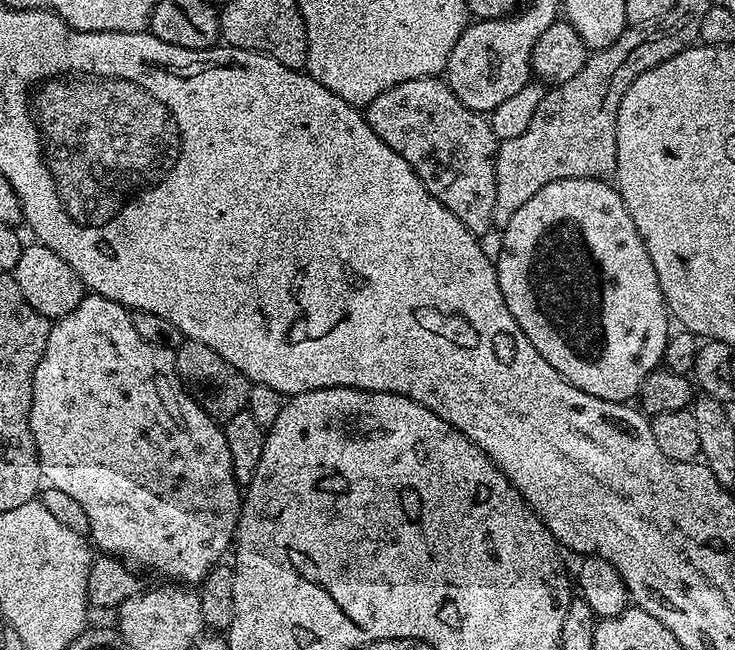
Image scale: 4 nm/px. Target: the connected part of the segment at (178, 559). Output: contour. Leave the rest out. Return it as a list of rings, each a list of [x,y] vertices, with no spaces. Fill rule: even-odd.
[[[85,294],[82,302],[78,302],[78,306],[70,310],[70,314],[59,317],[52,324],[42,362],[38,362],[38,370],[34,370],[30,426],[40,459],[41,477],[46,481],[47,487],[70,494],[70,498],[75,498],[82,505],[82,510],[86,510],[88,536],[97,549],[100,547],[101,553],[118,554],[119,559],[132,566],[141,564],[144,568],[153,568],[158,575],[165,576],[165,581],[196,586],[206,578],[211,568],[225,559],[224,551],[233,547],[236,527],[240,521],[242,488],[236,483],[234,468],[230,466],[230,446],[226,446],[224,429],[217,421],[209,418],[185,390],[184,383],[176,372],[175,351],[154,346],[146,342],[146,338],[141,338],[138,330],[134,330],[132,312],[123,304],[95,294]]]

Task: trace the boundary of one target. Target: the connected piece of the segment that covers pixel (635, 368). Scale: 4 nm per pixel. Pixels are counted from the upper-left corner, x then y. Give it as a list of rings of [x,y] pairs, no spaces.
[[[600,178],[555,180],[542,186],[542,190],[538,190],[538,194],[534,194],[534,198],[530,198],[530,202],[526,202],[526,206],[522,206],[522,210],[518,210],[514,218],[503,225],[502,232],[504,241],[500,244],[500,257],[497,255],[494,260],[498,286],[502,290],[505,306],[510,314],[514,314],[514,322],[518,322],[522,334],[526,334],[534,350],[538,350],[538,354],[542,354],[542,358],[546,358],[546,362],[550,362],[550,366],[566,378],[566,382],[578,386],[578,390],[586,390],[586,394],[603,400],[631,401],[639,393],[646,377],[661,367],[670,335],[670,313],[664,304],[662,286],[658,286],[658,274],[654,274],[654,262],[650,262],[650,254],[646,254],[638,226],[634,226],[634,218],[630,218],[630,210],[626,210],[619,191]]]

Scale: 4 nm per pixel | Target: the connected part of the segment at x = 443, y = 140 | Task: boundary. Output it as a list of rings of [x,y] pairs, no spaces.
[[[434,76],[414,78],[410,82],[390,86],[390,90],[378,94],[374,102],[366,105],[362,115],[370,130],[374,130],[374,134],[378,134],[378,138],[382,138],[390,150],[394,150],[412,167],[412,173],[419,178],[425,190],[442,202],[442,206],[446,206],[446,210],[450,210],[450,214],[454,214],[462,226],[477,234],[483,234],[487,228],[493,227],[498,136],[492,133],[487,115],[470,110],[443,79]]]

